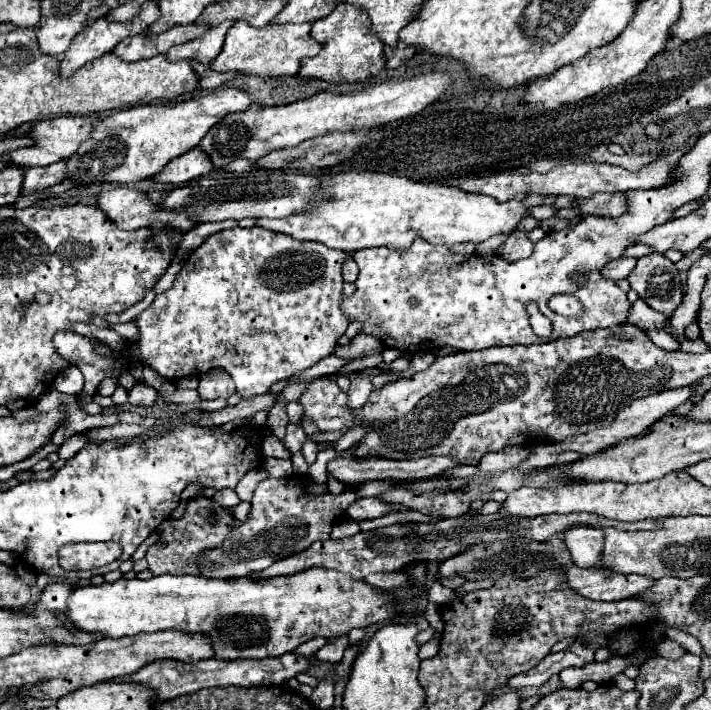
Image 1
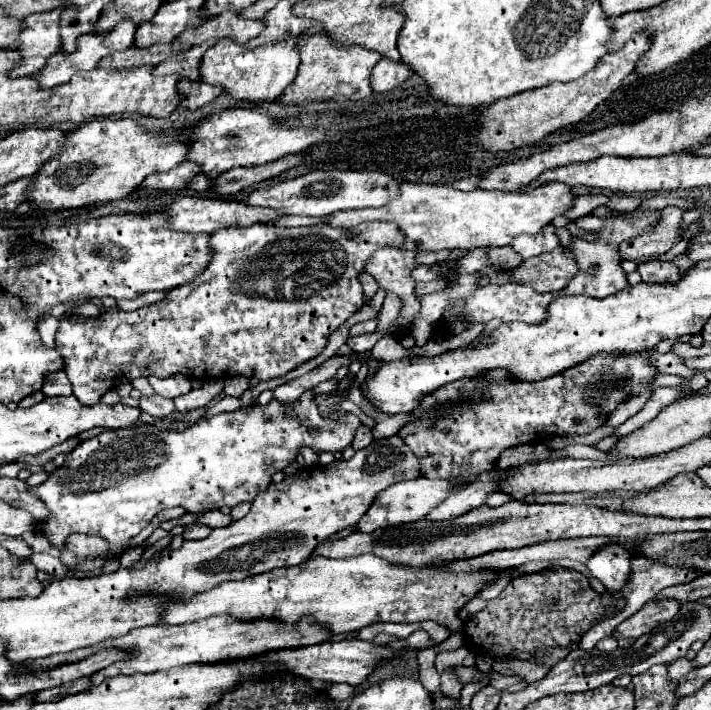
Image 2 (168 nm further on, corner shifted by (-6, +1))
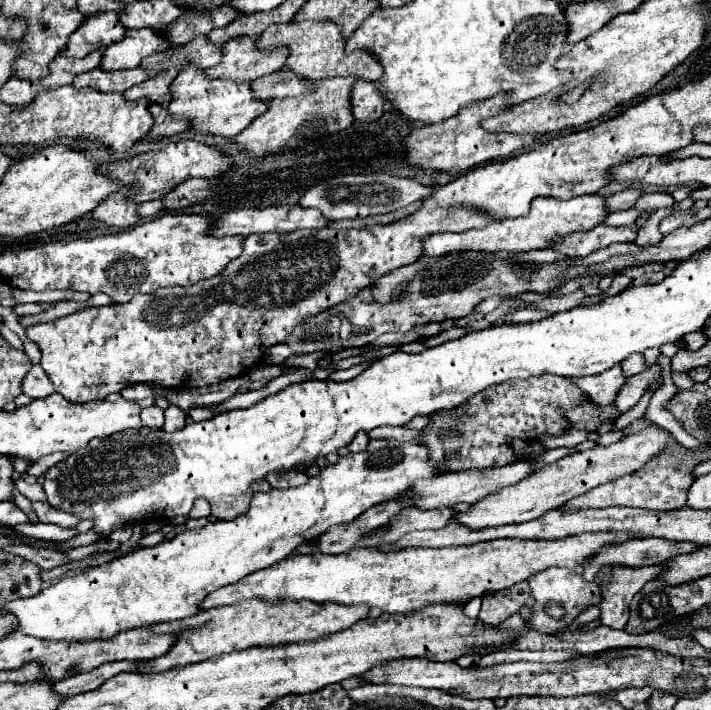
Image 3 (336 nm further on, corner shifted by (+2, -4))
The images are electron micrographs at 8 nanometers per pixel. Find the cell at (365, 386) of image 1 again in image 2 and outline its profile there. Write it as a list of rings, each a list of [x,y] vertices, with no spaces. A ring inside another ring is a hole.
[[[361,427],[361,429],[355,431],[355,439],[353,439],[351,445],[353,445],[353,449],[361,449],[361,447],[367,447],[371,441],[373,441],[373,433],[371,433],[371,429]]]

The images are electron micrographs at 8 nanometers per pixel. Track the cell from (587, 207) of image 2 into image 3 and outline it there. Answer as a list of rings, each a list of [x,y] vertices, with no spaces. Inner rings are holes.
[[[623,190],[623,192],[617,192],[617,194],[613,194],[613,196],[609,196],[607,198],[607,210],[609,212],[617,212],[617,210],[627,210],[627,208],[631,208],[633,204],[635,204],[635,200],[641,196],[643,192],[639,192],[639,190]]]

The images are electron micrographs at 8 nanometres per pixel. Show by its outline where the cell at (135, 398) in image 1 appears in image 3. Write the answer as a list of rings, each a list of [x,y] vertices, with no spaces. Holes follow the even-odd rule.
[[[149,406],[149,408],[143,408],[141,410],[141,420],[143,420],[143,426],[149,426],[149,428],[161,428],[163,426],[163,410],[159,406]]]

